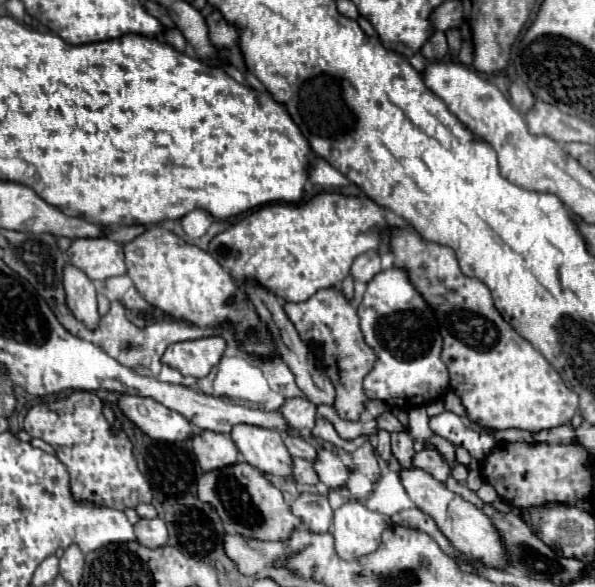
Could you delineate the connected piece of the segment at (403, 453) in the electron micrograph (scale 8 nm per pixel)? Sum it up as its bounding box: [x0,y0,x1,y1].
[391,432,413,468]

